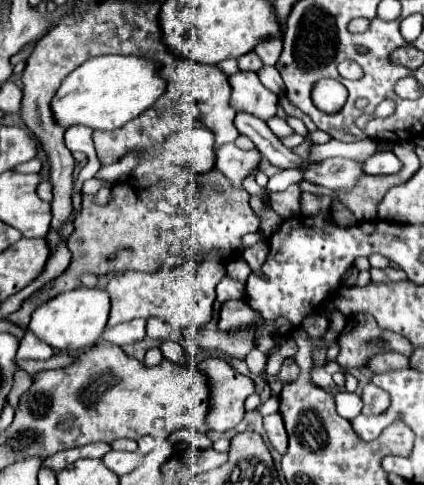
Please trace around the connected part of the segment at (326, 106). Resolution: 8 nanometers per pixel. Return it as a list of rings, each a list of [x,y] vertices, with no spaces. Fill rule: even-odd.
[[[323,79],[323,81],[315,83],[315,89],[313,89],[311,97],[313,97],[313,103],[321,111],[335,113],[335,111],[339,111],[345,105],[347,89],[345,89],[345,85],[341,85],[335,79]]]

